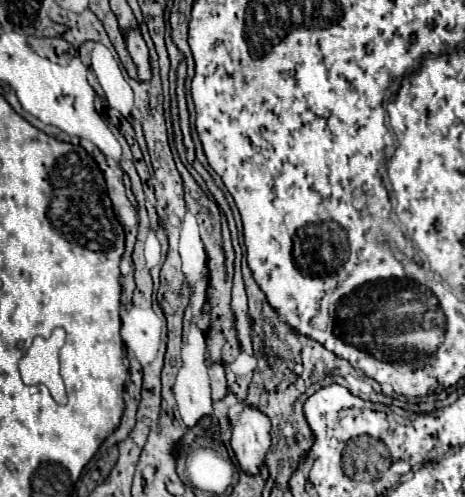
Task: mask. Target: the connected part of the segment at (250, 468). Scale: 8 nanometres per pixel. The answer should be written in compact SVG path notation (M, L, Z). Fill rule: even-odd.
M244 407L238 423L232 429L232 449L238 465L248 475L258 475L270 449L270 421L264 413Z

